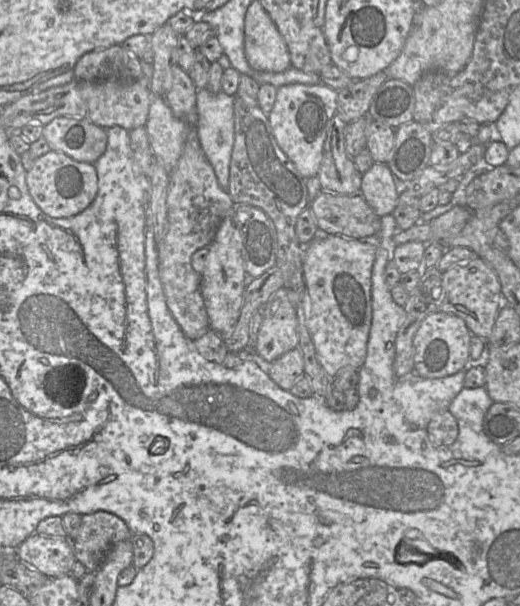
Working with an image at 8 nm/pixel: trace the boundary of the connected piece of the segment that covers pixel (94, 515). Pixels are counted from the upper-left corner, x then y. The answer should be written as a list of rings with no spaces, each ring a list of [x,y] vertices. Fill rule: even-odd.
[[[101,510],[83,514],[79,533],[70,541],[77,561],[88,572],[96,572],[109,551],[118,542],[130,540],[132,534],[119,516]]]

